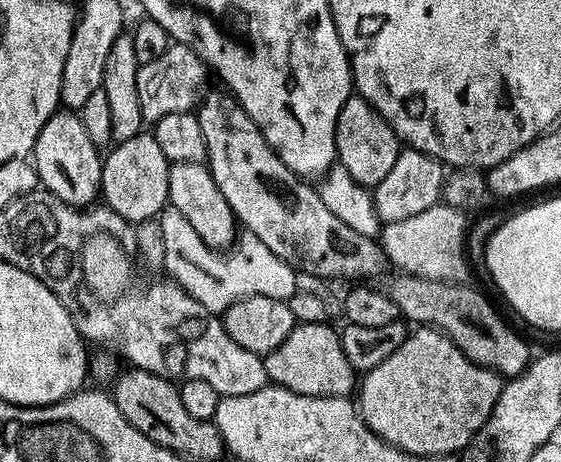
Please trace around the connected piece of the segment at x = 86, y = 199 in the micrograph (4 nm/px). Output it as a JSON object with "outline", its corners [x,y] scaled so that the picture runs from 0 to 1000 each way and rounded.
{"outline":[[[102,238],[75,273],[53,346],[77,413],[111,429],[111,437],[134,450],[155,450],[169,435],[164,431],[178,424],[182,338],[171,329],[176,329],[175,314],[160,307],[141,249],[128,238]]]}

